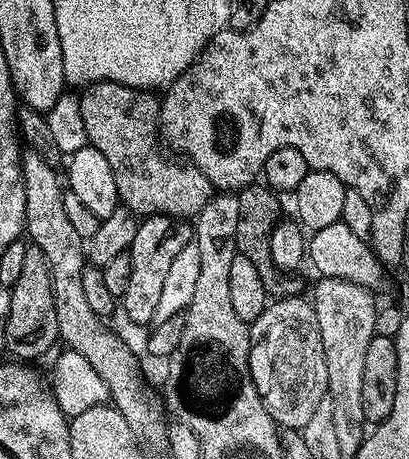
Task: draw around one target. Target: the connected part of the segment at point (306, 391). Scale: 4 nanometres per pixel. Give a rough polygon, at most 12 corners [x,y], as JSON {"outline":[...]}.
{"outline":[[267,302],[250,376],[275,424],[301,429],[327,398],[316,313]]}

